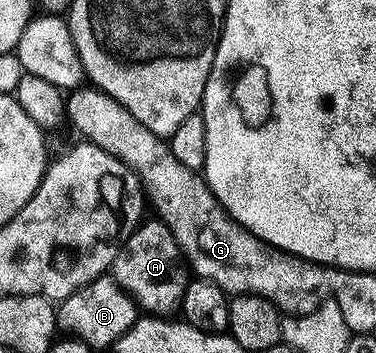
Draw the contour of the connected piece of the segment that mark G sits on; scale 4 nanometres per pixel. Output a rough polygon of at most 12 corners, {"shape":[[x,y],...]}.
{"shape":[[115,97],[68,119],[138,176],[201,280],[303,317],[350,273],[286,253],[227,213]]}

